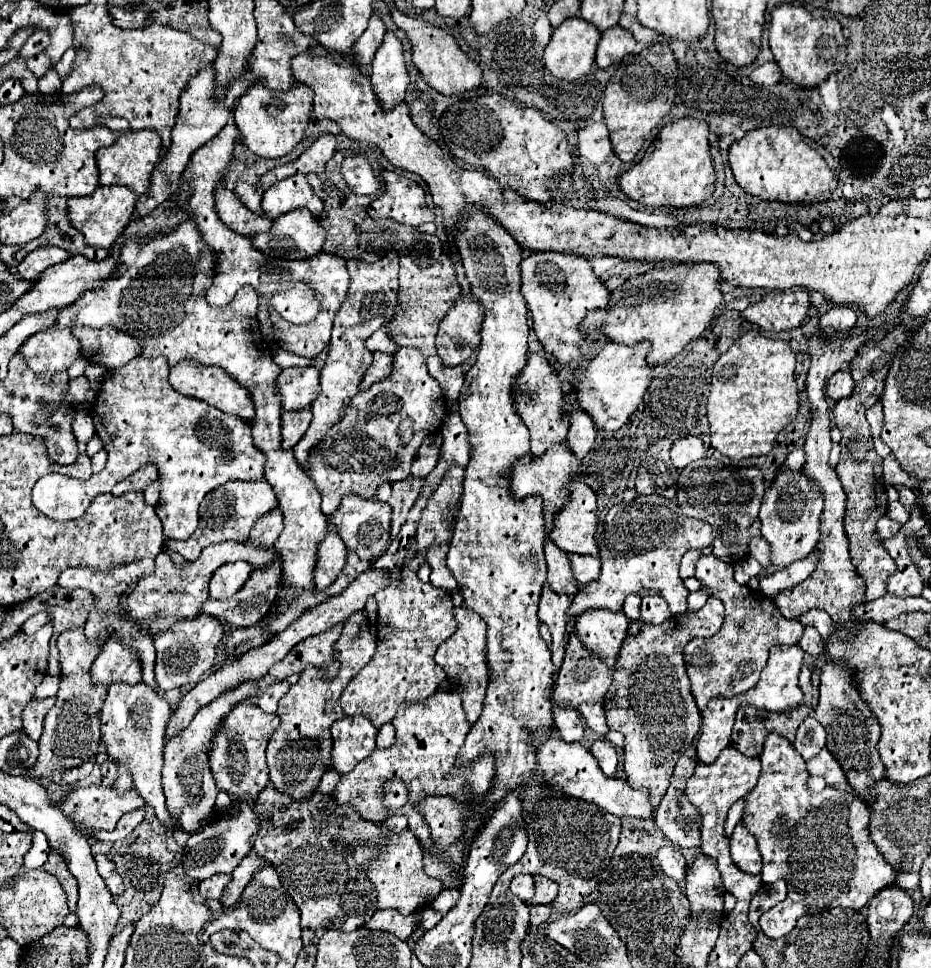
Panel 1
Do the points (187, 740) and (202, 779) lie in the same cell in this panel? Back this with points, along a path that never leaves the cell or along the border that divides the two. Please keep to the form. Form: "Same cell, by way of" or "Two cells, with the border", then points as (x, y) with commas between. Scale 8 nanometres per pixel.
Same cell, by way of (193, 761)

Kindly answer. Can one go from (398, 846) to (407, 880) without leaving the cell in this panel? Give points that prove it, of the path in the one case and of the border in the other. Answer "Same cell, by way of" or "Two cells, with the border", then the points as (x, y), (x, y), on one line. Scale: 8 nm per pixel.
Same cell, by way of (404, 864)

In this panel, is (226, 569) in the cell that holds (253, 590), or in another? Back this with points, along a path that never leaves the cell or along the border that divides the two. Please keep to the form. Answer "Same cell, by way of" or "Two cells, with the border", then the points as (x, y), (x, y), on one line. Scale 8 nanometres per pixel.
Two cells, with the border (210, 599), (226, 600), (232, 598), (245, 585), (245, 582), (247, 582), (249, 576), (253, 573), (254, 569)

